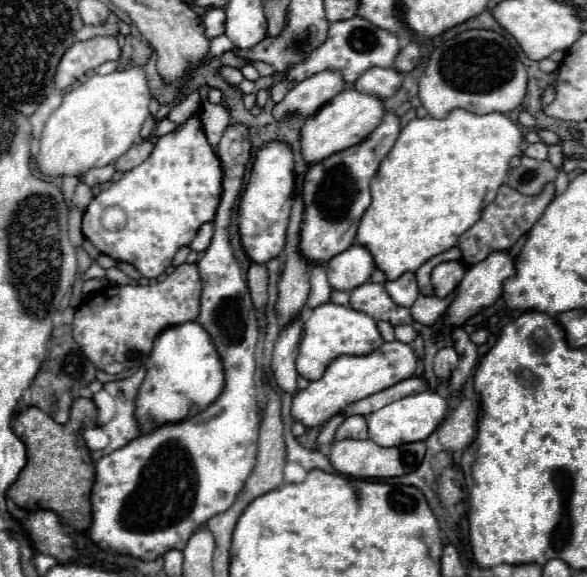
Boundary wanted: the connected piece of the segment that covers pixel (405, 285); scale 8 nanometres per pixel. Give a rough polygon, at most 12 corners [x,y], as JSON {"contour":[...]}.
{"contour":[[414,273],[386,281],[388,295],[402,307],[412,307],[420,295]]}

